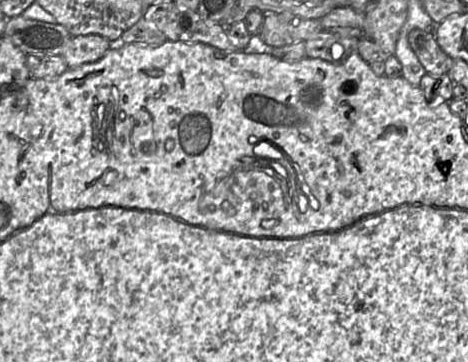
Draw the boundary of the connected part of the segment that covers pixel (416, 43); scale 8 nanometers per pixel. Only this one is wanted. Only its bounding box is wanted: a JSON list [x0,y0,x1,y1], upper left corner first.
[408,29,452,75]

